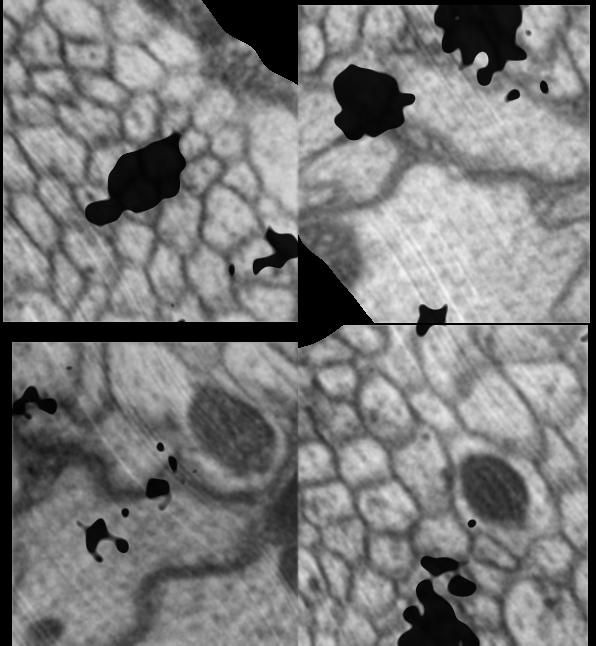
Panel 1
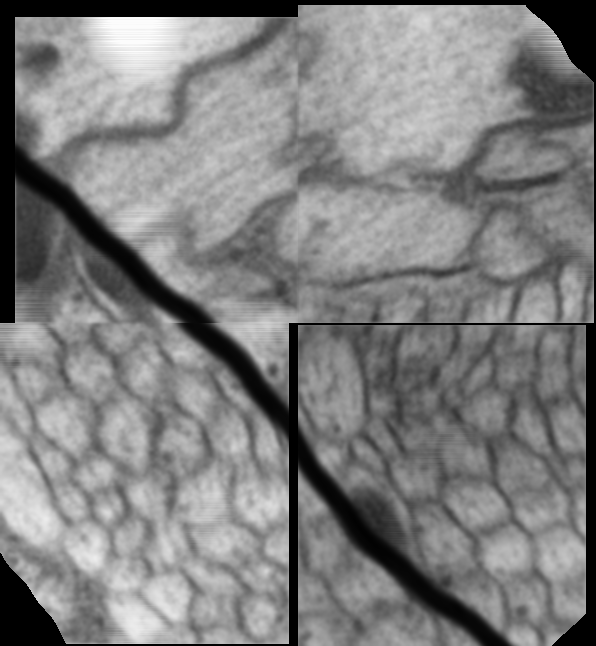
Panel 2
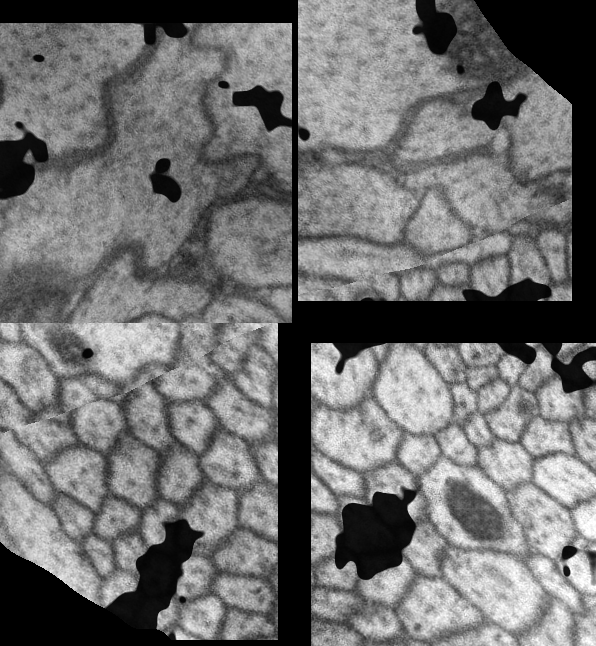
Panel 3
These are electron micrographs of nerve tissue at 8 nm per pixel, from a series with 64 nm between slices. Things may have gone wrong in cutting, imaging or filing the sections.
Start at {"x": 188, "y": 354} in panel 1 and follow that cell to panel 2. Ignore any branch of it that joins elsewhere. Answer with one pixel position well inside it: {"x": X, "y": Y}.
{"x": 120, "y": 332}

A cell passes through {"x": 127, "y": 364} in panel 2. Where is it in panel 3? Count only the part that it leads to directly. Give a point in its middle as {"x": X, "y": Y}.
{"x": 145, "y": 408}

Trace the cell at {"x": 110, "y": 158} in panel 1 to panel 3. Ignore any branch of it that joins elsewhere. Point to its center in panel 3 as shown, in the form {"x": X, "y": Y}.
{"x": 209, "y": 517}

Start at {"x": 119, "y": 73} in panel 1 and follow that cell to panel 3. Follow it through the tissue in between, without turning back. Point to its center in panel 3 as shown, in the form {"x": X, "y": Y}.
{"x": 204, "y": 615}

